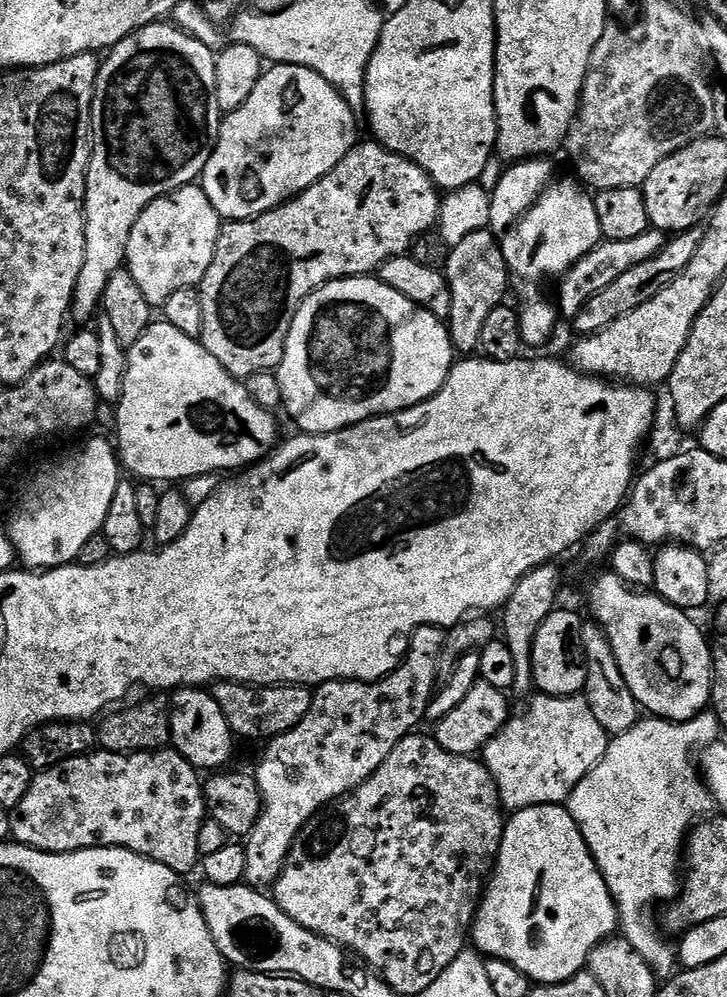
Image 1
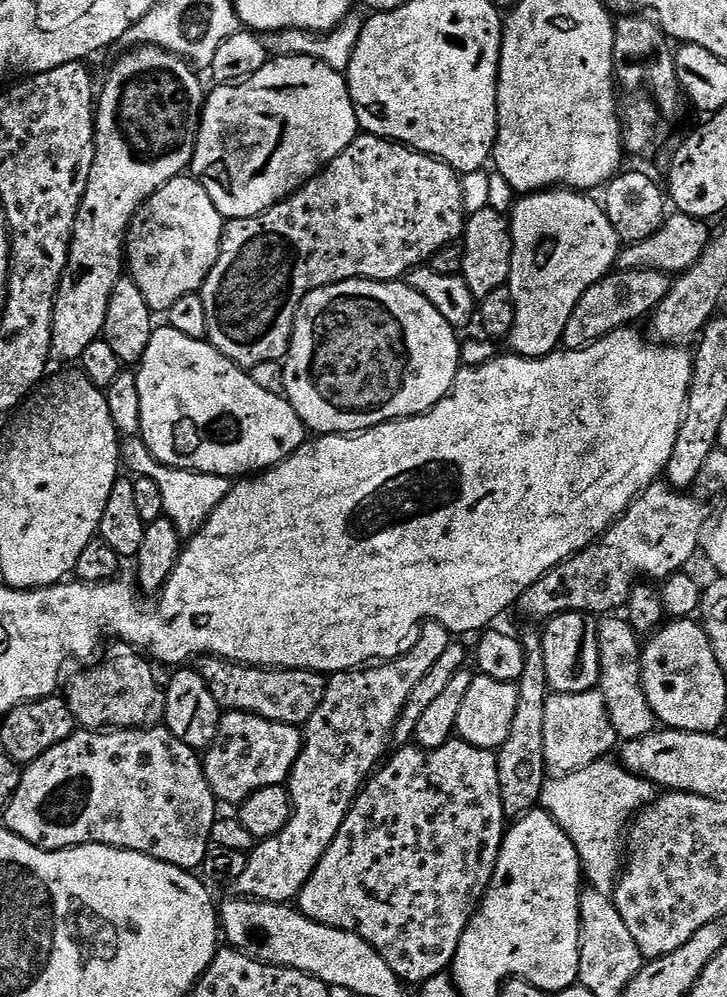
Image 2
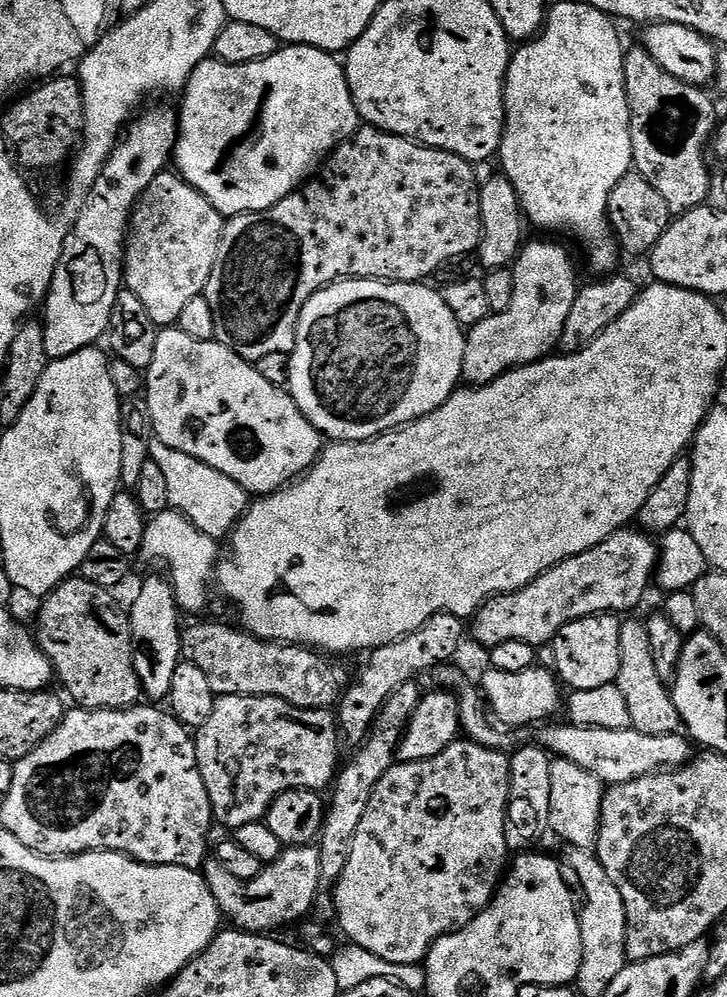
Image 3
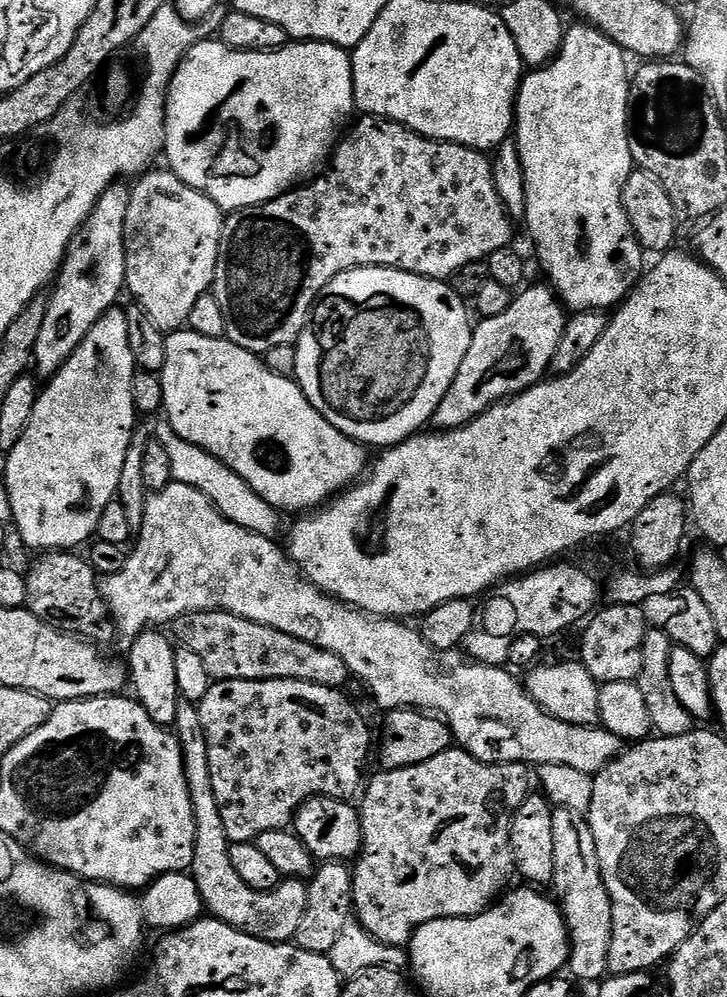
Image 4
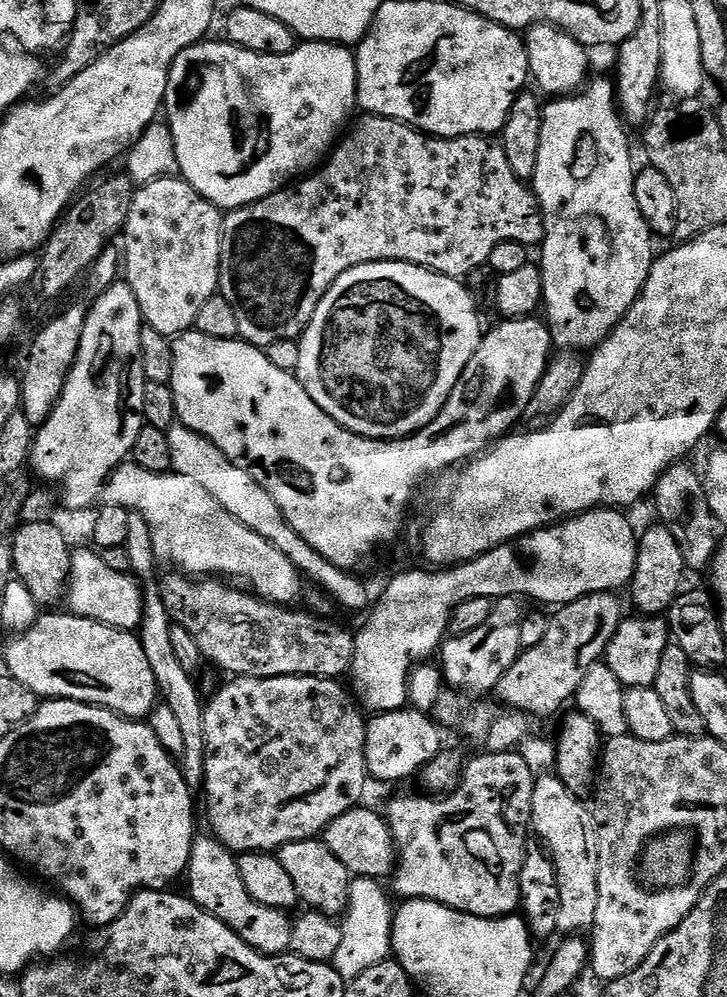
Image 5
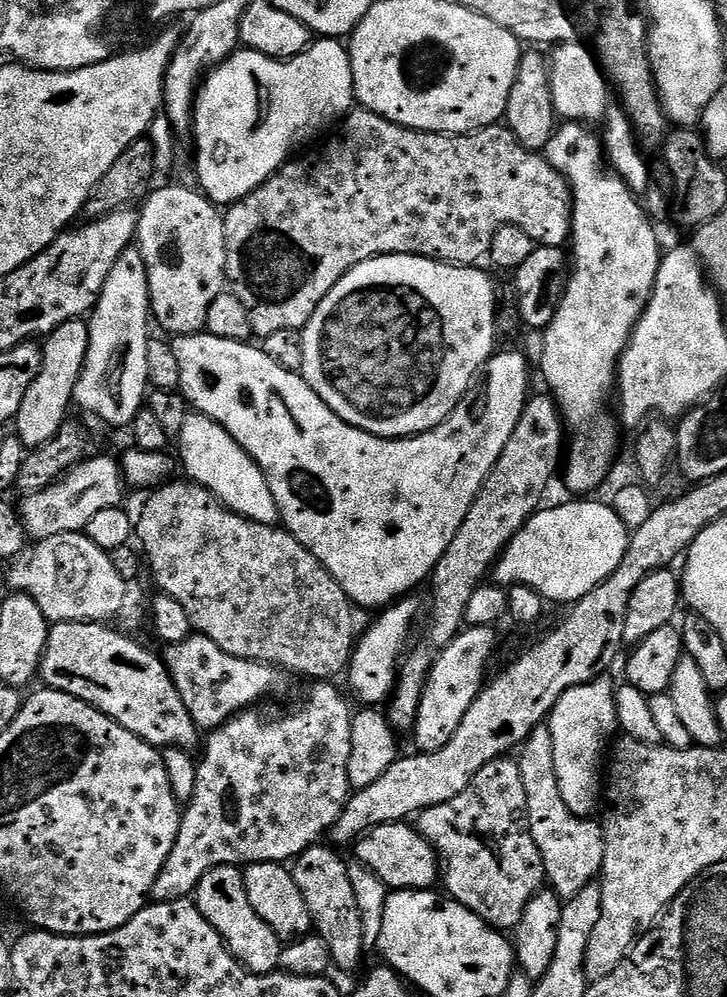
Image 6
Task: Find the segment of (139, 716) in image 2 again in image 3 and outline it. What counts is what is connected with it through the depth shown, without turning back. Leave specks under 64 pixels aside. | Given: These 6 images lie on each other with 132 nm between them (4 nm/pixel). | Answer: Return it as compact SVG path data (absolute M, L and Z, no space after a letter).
M73 574L68 579L63 580L52 592L43 597L39 601L40 604L40 628L45 632L44 637L39 637L38 643L48 656L48 661L52 663L52 670L55 679L60 680L60 684L76 699L75 703L81 708L135 708L141 703L142 693L140 691L140 683L138 682L138 670L134 670L134 654L132 653L132 627L128 621L128 612L120 609L116 605L116 600L109 589L102 586L94 586L94 582L90 582L85 576Z

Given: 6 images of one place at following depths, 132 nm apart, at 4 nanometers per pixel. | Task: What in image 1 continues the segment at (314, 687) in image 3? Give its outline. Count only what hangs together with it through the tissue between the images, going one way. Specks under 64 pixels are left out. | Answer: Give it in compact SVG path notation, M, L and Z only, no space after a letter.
M218 680L210 688L214 702L222 706L226 722L237 737L244 740L267 741L294 730L302 718L306 718L312 705L311 687L303 684L236 684L233 680Z

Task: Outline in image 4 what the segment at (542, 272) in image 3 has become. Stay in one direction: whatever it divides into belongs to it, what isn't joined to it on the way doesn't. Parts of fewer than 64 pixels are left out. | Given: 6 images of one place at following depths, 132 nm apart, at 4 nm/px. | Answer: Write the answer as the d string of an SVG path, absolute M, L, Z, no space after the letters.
M544 284L537 288L525 287L502 314L489 320L481 319L480 324L473 327L470 350L466 350L466 358L462 358L462 366L458 366L458 374L450 390L446 390L446 398L442 398L431 418L433 429L451 430L466 426L488 408L545 379L552 366L558 338L562 338L566 312L558 303L555 291Z

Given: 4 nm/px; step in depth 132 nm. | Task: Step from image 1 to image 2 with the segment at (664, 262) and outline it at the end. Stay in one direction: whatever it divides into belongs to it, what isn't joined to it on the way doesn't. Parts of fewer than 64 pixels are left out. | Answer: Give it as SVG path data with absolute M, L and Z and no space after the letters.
M620 268L609 272L598 282L591 284L582 298L578 298L578 306L574 306L574 311L566 322L563 347L568 350L584 348L595 340L614 334L614 330L639 325L639 320L643 316L644 319L651 317L662 298L670 294L672 282L673 277L669 273L649 268Z

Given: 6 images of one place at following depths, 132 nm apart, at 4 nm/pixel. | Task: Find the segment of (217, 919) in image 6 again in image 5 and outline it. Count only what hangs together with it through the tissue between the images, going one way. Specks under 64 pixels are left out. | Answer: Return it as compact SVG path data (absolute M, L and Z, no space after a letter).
M197 835L192 841L192 853L188 859L187 895L204 912L218 918L242 942L246 942L263 956L282 956L288 952L292 920L287 911L262 906L250 898L246 886L242 886L242 874L238 874L237 857L211 835Z

